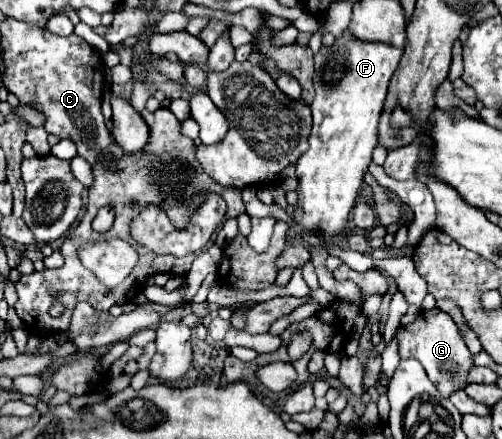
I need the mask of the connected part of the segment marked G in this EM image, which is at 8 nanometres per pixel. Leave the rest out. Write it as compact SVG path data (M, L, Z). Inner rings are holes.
M432 308L432 310L420 310L418 318L406 326L400 326L396 330L396 340L398 340L398 354L402 360L406 358L416 358L428 378L434 382L442 398L448 398L458 386L466 384L466 370L472 366L472 354L462 340L456 322L450 318L450 314Z

